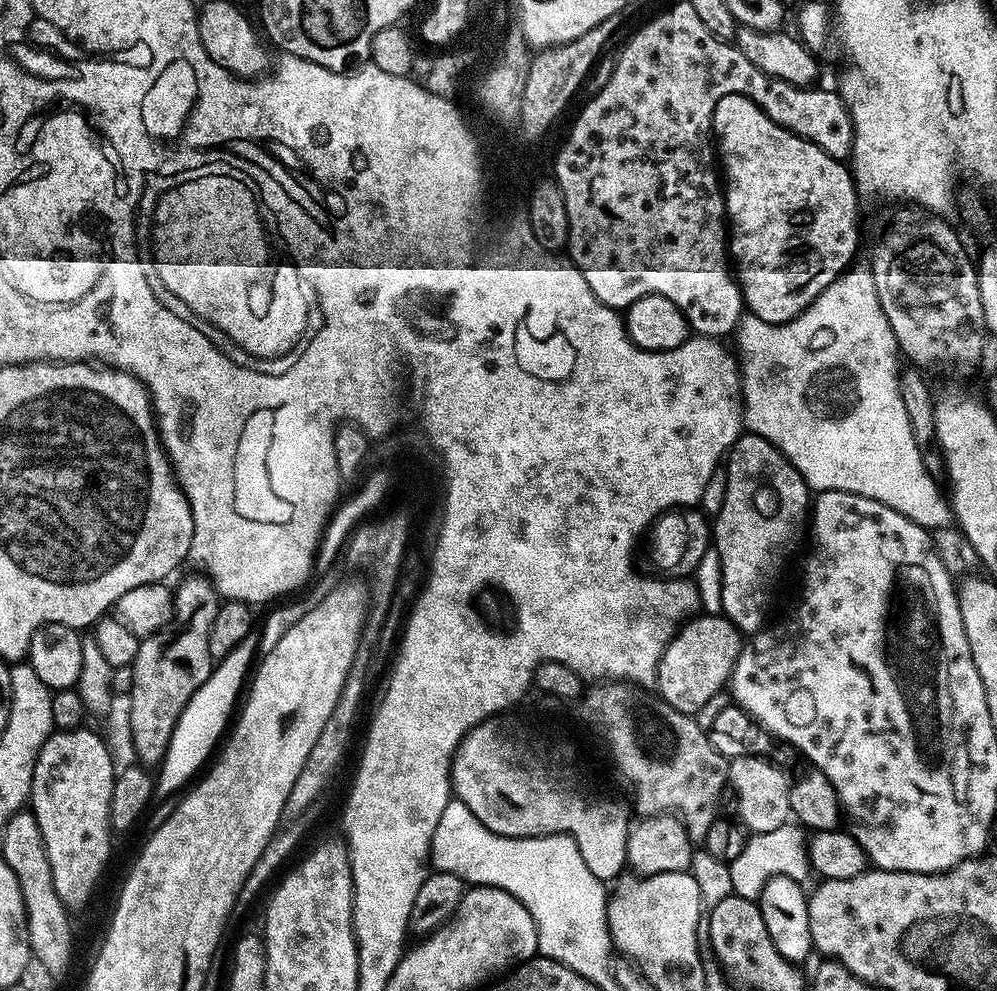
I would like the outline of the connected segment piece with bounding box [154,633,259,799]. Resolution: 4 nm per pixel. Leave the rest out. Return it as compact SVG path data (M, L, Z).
M255 633L247 635L230 654L217 661L210 678L191 696L181 718L175 724L170 746L167 747L167 752L158 768L160 774L157 773L156 776L154 793L157 799L170 795L184 785L211 754L227 722L229 725L230 717L233 715L232 708L235 702L237 705L241 690L245 687L249 672L253 667L254 656L257 657L258 651L259 637Z

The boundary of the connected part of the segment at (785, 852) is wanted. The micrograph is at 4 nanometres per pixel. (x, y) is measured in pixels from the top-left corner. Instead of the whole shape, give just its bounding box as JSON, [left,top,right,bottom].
[726,822,810,901]

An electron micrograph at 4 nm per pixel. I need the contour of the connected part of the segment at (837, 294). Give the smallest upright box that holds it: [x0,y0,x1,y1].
[734,267,953,530]

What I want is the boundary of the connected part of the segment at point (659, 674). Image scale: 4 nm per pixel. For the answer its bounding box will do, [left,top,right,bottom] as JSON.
[655,614,742,714]

